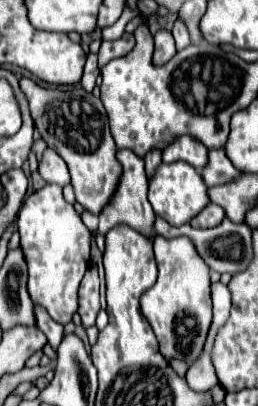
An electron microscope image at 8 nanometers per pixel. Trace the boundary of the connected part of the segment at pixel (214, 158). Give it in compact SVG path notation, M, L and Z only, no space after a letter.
M222 148L208 152L208 166L204 166L204 172L202 172L202 180L206 186L226 184L238 176L240 172L232 166L232 162L228 162L228 156L224 154Z

